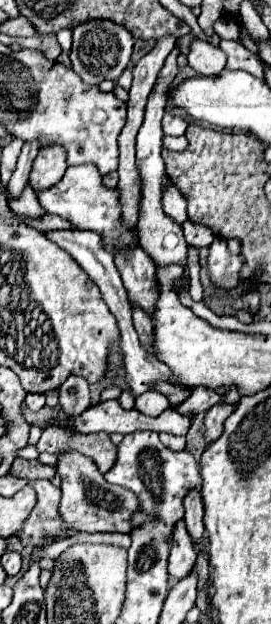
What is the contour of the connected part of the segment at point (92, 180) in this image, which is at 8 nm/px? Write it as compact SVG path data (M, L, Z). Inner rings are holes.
M91 163L69 167L59 183L55 183L53 187L49 187L45 191L39 191L37 195L39 195L39 203L43 205L45 211L67 219L75 227L83 227L83 229L101 233L107 249L113 249L113 251L129 249L131 243L137 241L137 233L129 231L121 223L121 205L119 205L117 189L107 189L101 183L101 175L99 175L97 167L93 167Z

